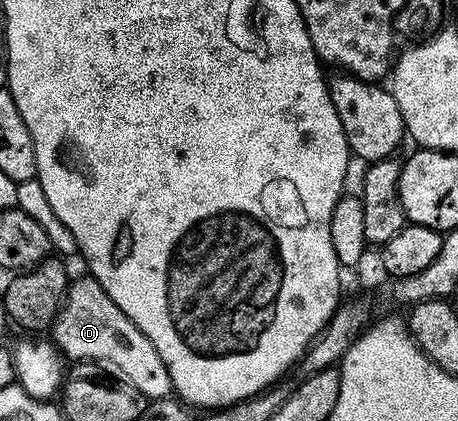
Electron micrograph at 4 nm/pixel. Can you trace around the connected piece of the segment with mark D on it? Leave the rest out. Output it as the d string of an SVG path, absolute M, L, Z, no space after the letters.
M85 276L85 278L80 278L77 281L75 279L69 285L64 307L56 316L50 332L51 335L54 334L53 343L67 359L74 362L99 362L102 364L108 362L122 372L121 377L127 383L138 389L149 400L167 399L173 393L168 367L154 349L154 344L138 330L138 326L135 326L134 322L126 317L126 314L118 309L114 300L102 290L100 284L91 276Z

